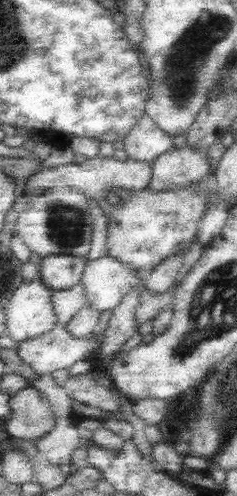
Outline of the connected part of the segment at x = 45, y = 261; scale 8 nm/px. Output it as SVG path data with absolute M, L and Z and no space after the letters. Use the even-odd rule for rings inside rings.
M70 254L49 255L39 261L40 280L50 290L65 289L80 281L87 260Z

